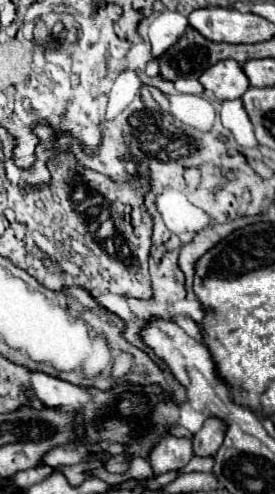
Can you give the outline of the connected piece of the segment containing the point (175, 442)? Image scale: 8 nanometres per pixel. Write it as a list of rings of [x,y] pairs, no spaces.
[[[169,436],[160,441],[150,454],[150,465],[154,472],[164,474],[169,470],[179,470],[191,460],[191,440]]]

